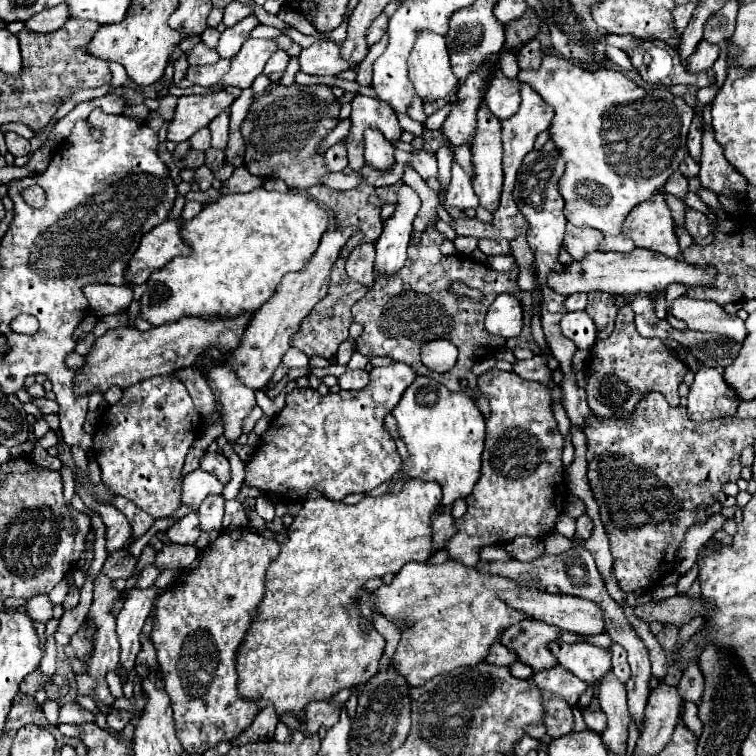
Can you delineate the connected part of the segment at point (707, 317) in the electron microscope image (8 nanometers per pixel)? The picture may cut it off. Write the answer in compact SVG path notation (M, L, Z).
M686 293L672 301L670 313L682 319L692 331L708 331L726 335L738 343L746 337L745 322L740 317L730 317L718 303L692 299Z

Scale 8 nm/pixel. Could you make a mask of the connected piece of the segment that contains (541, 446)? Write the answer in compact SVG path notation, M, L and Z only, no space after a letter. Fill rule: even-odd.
M492 369L478 377L480 391L490 399L490 417L486 419L486 447L482 453L482 475L474 485L470 497L466 497L468 511L462 519L456 519L456 535L446 543L450 559L456 559L464 565L478 563L478 549L484 545L504 547L518 535L528 535L542 539L554 531L558 515L564 511L566 501L566 483L564 483L564 465L562 465L562 447L564 439L558 431L550 391L540 383L522 381L514 371Z

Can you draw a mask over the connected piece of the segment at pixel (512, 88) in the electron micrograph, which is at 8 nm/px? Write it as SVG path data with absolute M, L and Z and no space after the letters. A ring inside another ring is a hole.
M496 75L484 95L484 103L498 119L510 117L520 107L520 81Z

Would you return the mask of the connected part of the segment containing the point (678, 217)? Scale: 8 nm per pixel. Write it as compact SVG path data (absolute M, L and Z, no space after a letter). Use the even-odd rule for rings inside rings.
M668 195L666 197L668 199L668 203L670 203L670 209L672 209L672 215L674 215L674 223L680 227L680 229L686 229L684 227L684 203L680 201L680 199L676 199L676 197L672 197L672 195Z

